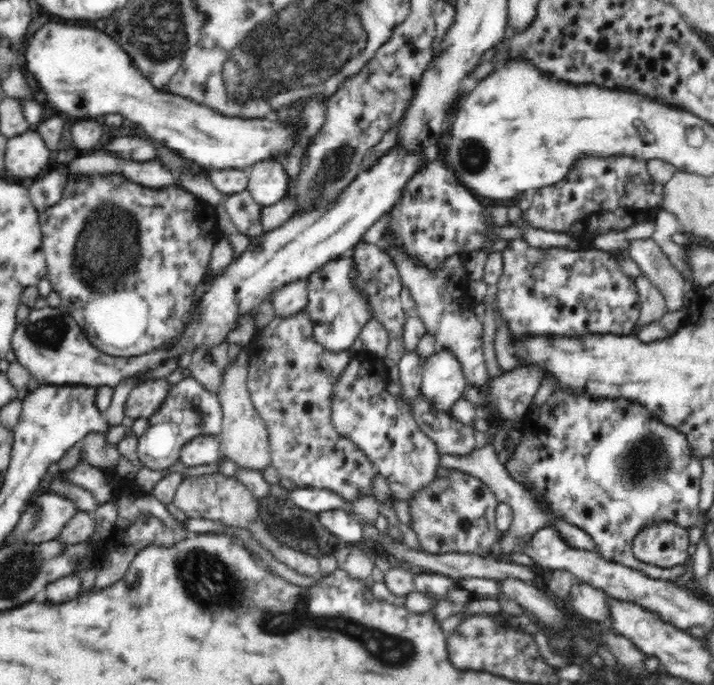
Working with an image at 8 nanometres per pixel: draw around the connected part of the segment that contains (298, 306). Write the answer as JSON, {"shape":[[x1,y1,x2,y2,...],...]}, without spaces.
{"shape":[[302,278,285,284,281,289,276,290,270,296,269,302,274,308,274,312,282,316,296,314,300,310,307,308,309,303,308,279]]}

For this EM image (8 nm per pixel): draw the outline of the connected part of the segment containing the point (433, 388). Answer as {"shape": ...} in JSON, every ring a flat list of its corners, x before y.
{"shape":[[439,350,422,363,422,396,434,407,434,411,452,417,450,410,467,389,458,359,450,351]]}

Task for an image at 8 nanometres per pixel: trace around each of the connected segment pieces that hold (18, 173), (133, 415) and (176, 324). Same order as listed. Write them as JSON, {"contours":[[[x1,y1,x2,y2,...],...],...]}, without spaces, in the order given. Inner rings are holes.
{"contours":[[[33,128,9,139,5,168,15,180,35,177,44,168,54,166,54,151]],[[148,378,134,386,124,402,124,415,132,420,148,419,166,398,169,384,164,378]],[[116,176,94,177,88,182,84,179,68,183,62,200,58,204,42,211,39,214,39,218,41,222,43,251,45,254,47,272,45,278,51,282,53,290,58,292,59,296,62,296,62,300,75,301,75,296,77,294,87,294,94,290,100,290,100,288,96,286,98,282,108,282,108,286,116,284,116,282,122,280,126,274,130,274,130,272,136,270,136,260,138,260,140,256,144,258,144,260,140,262,140,270,138,270,136,276,134,276,136,280,134,280,134,284,132,284,132,290,134,290,134,294,140,296,142,302,148,302,148,306,150,306,150,332,148,332,148,338,146,338,146,342,148,342,148,344,146,344,146,352,138,352,138,354,146,354,150,352,150,350,154,350,158,344,168,342,172,336,176,336,176,334,182,330,182,324,186,324,192,306,195,304,192,298,194,286,200,282,200,278,202,278,202,274,204,274,204,270,206,270,206,264,208,264,208,260,210,260,211,250,222,234,212,206,204,199,186,190,184,187,180,187,178,184,174,183,166,184,166,186,156,186,156,188,146,187,130,181,118,180]]]}

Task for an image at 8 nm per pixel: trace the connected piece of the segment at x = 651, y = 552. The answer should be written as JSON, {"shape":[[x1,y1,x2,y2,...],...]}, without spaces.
{"shape":[[672,523,654,525,642,531,633,542,635,558,644,564,674,568,689,563,688,529]]}

